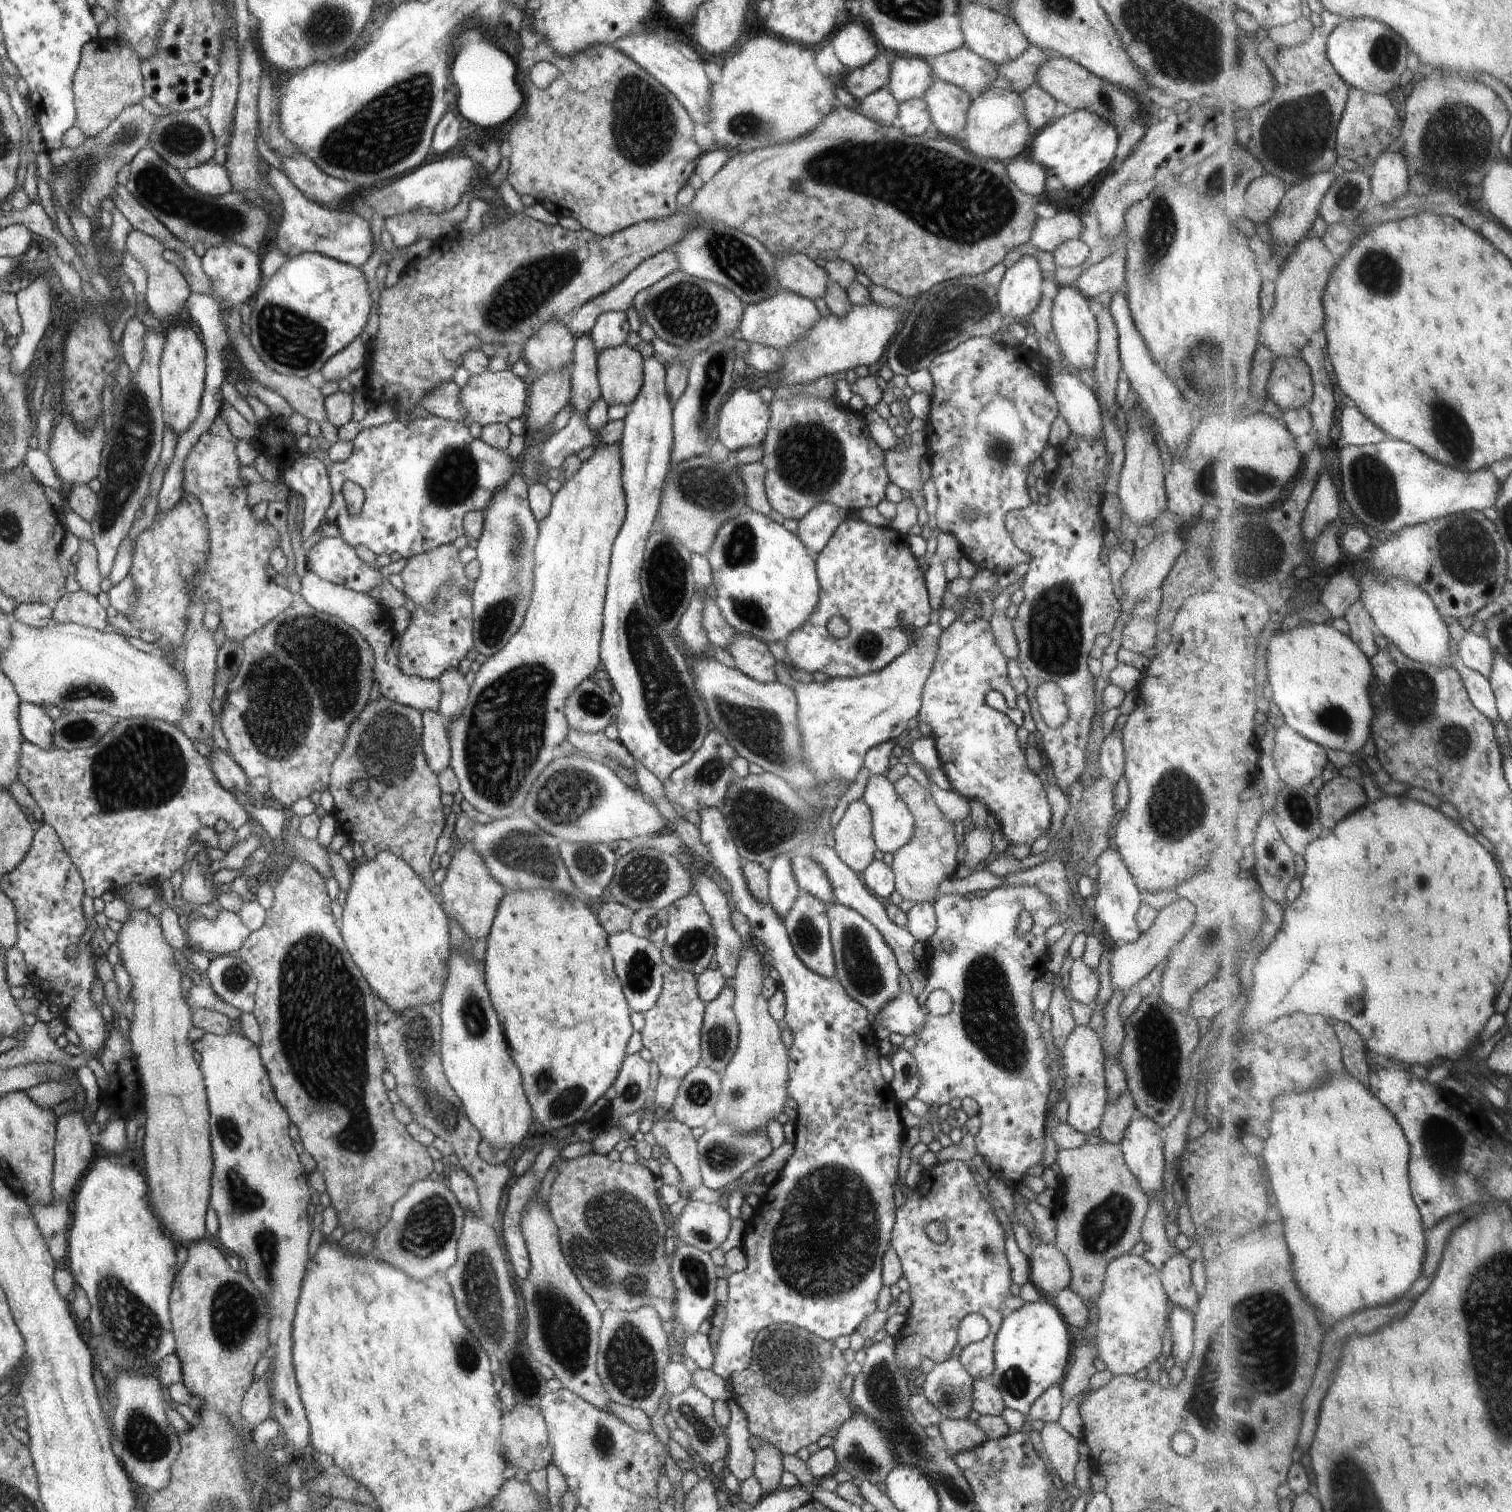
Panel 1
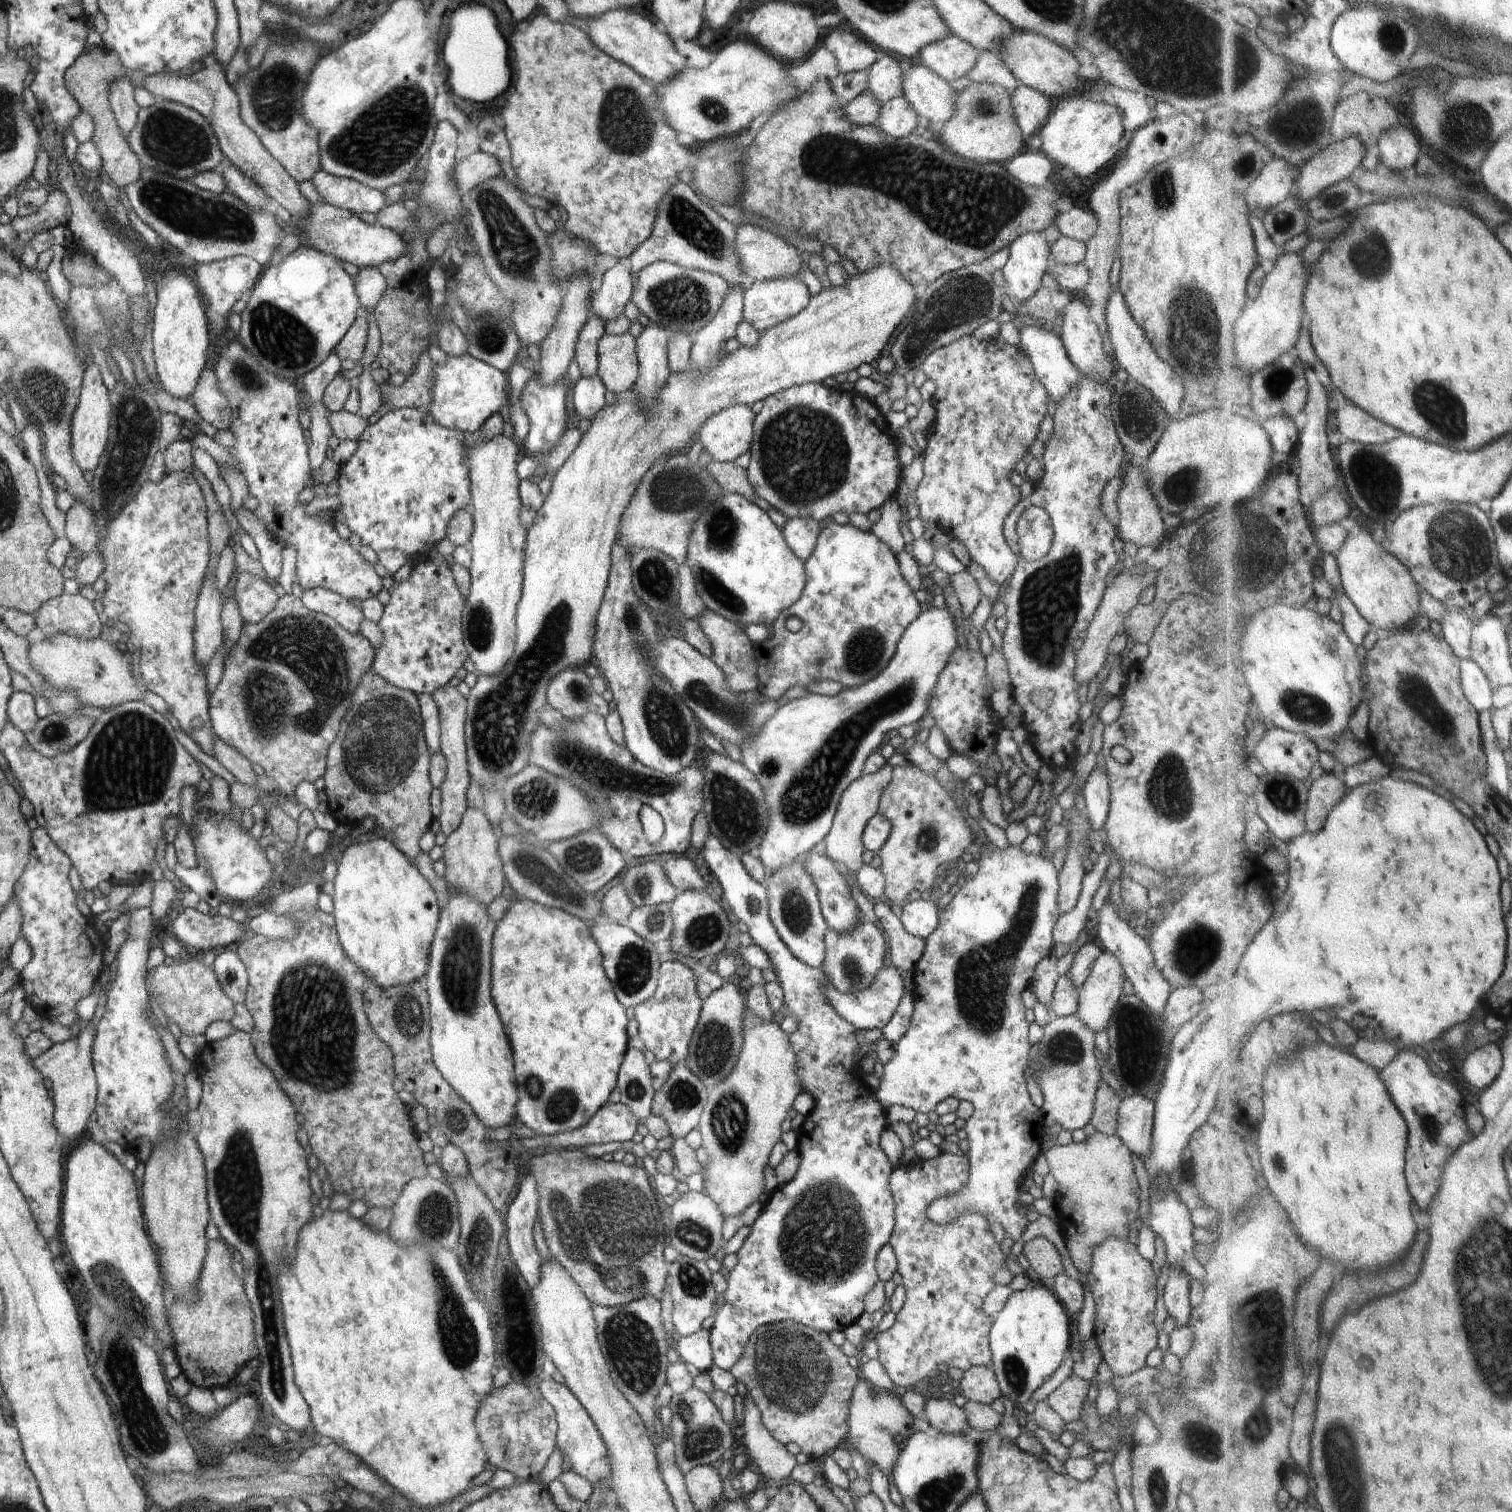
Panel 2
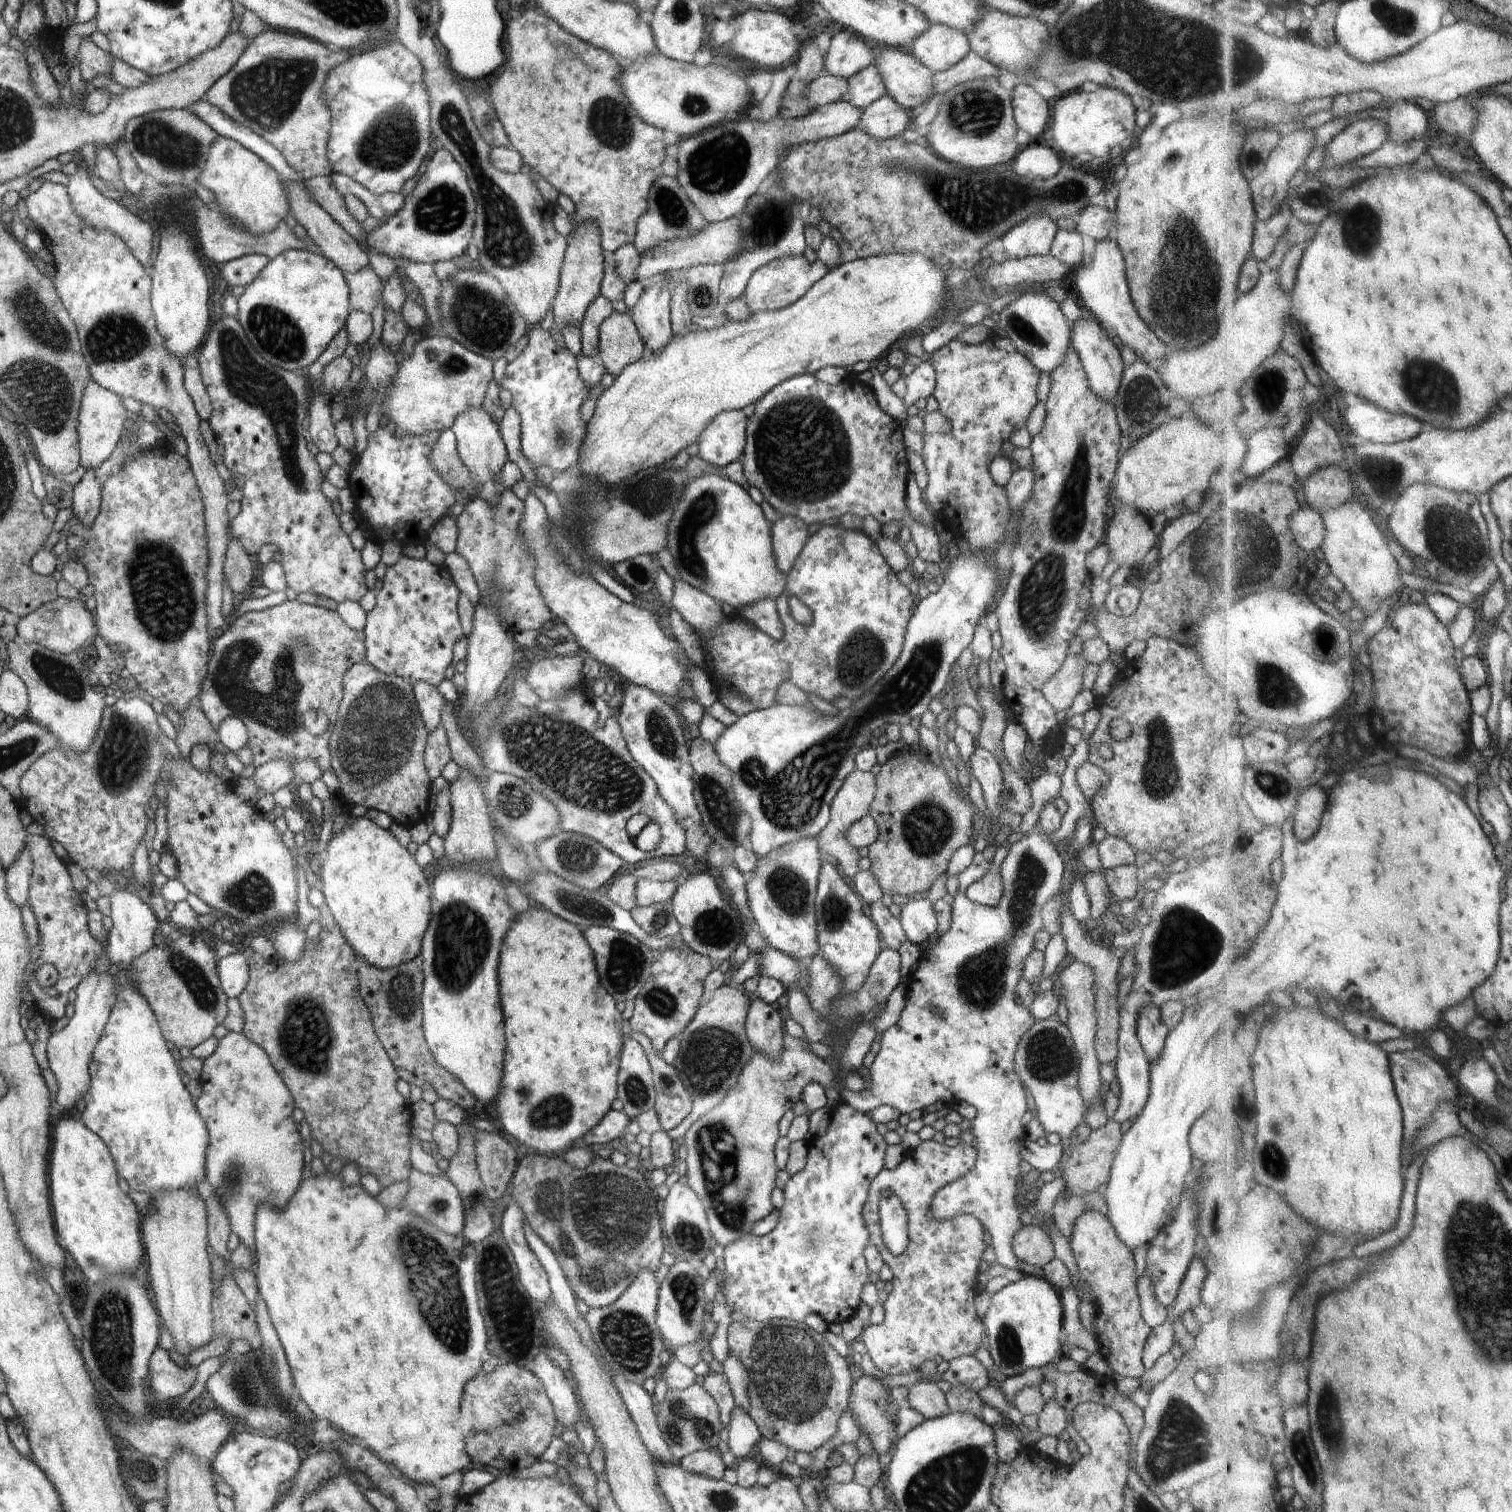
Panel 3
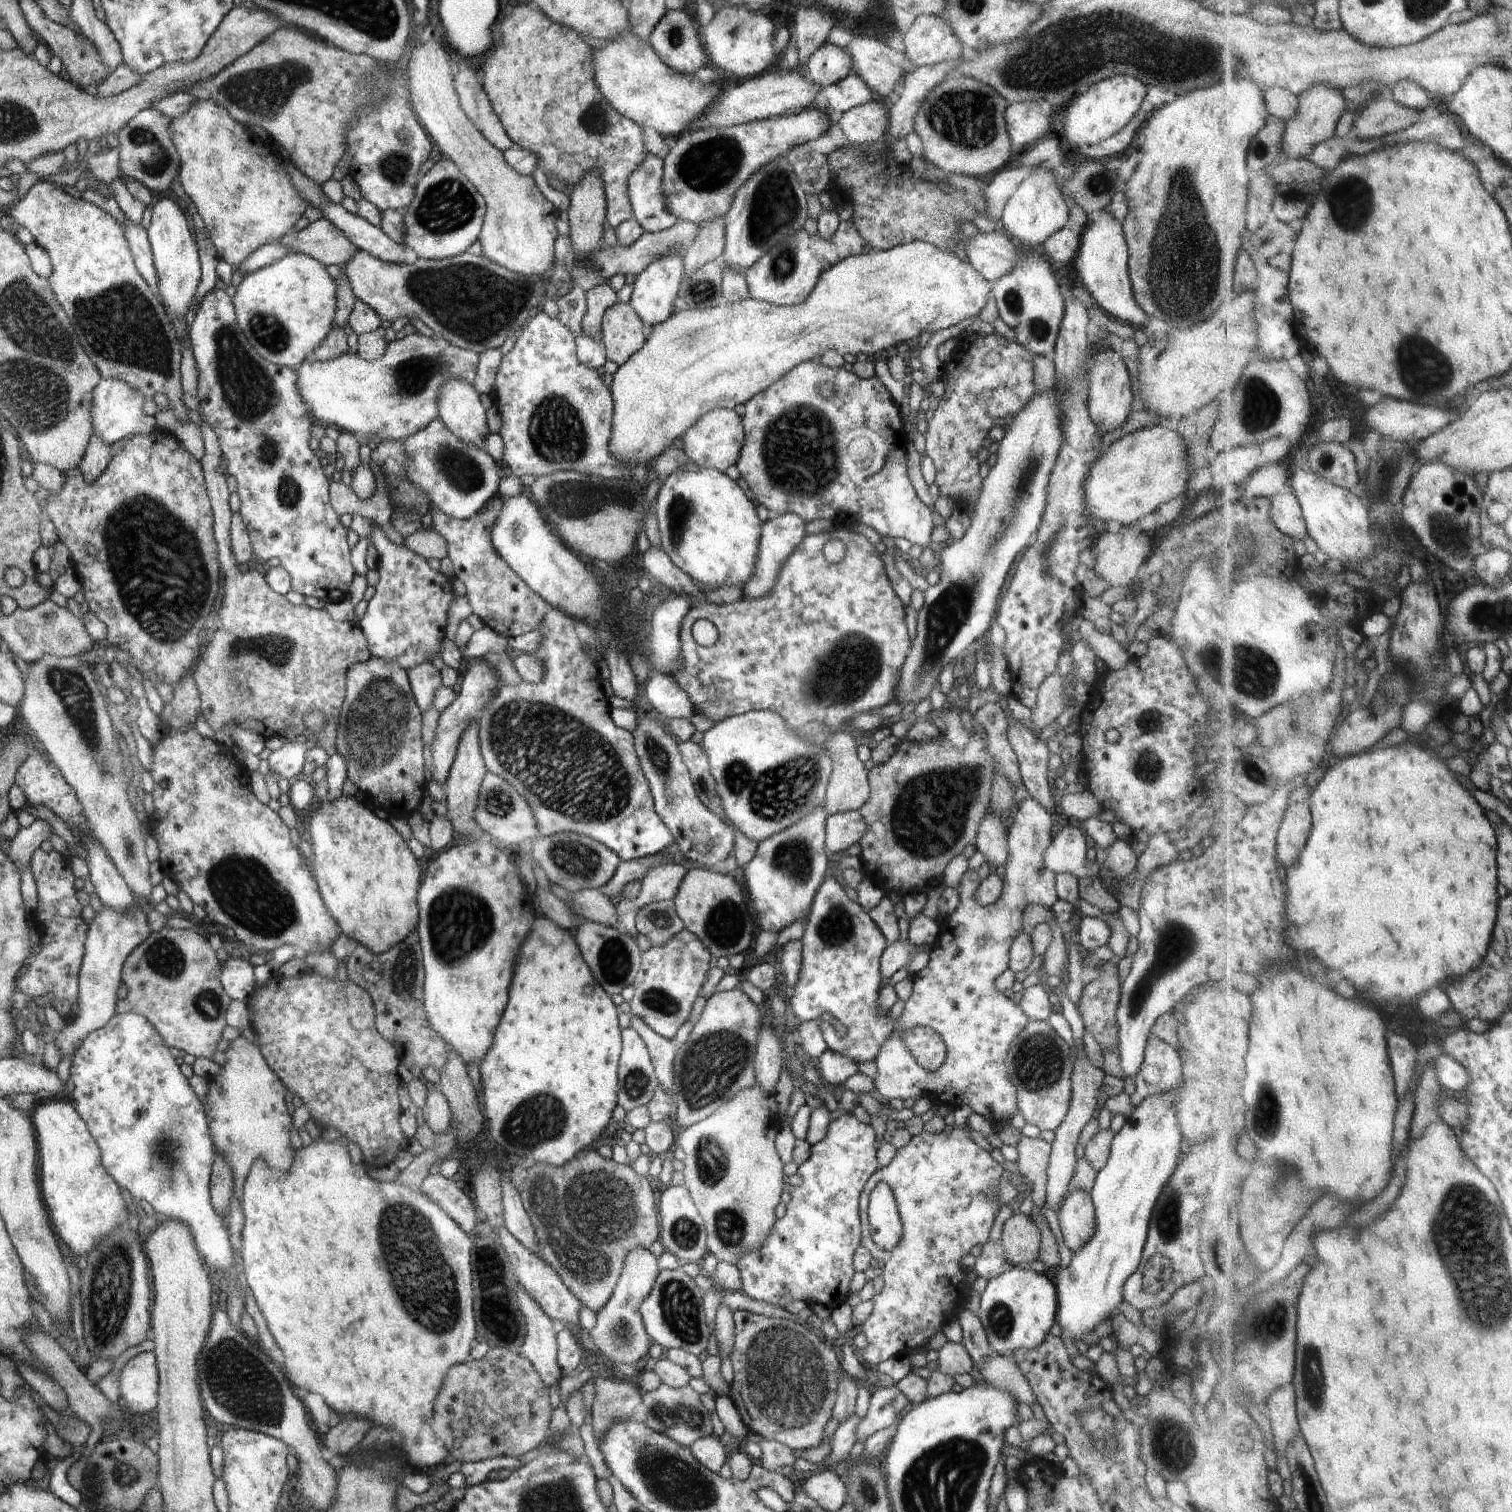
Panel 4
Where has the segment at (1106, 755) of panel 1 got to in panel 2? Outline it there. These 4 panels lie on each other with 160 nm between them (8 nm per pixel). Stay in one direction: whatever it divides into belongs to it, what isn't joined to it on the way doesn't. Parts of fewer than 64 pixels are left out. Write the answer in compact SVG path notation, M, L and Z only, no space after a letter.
M1105 764L1100 767L1093 765L1092 772L1088 776L1082 796L1084 797L1086 807L1085 815L1088 817L1088 824L1092 827L1095 837L1103 827L1111 804L1111 786Z

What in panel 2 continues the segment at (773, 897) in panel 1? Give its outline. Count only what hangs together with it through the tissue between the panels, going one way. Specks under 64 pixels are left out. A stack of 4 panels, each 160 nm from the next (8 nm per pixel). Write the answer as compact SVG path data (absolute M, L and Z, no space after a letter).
M946 606L936 609L924 607L920 616L908 625L897 644L897 651L884 670L873 679L857 687L843 688L833 696L808 693L799 699L781 702L776 714L765 723L747 745L741 748L742 764L753 772L764 789L770 820L756 856L764 865L766 876L771 877L790 866L800 856L825 840L830 832L837 806L844 791L863 775L865 760L874 751L880 751L884 736L908 724L919 725L927 714L928 696L951 652L958 646L956 626Z

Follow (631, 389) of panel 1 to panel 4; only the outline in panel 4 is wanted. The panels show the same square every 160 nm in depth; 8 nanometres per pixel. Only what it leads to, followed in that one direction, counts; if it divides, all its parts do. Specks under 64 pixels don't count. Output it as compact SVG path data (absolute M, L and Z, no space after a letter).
M614 304L608 308L601 330L606 358L618 367L639 352L647 340L648 329L630 304Z

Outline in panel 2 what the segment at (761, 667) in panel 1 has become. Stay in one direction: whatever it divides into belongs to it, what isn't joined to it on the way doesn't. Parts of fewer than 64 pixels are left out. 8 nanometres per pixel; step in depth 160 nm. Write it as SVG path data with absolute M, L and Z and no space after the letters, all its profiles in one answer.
M708 608L696 621L710 640L712 650L714 650L711 659L718 665L718 668L721 668L721 671L726 673L731 691L742 693L748 690L759 690L757 679L759 662L755 655L754 642L746 635L745 629Z

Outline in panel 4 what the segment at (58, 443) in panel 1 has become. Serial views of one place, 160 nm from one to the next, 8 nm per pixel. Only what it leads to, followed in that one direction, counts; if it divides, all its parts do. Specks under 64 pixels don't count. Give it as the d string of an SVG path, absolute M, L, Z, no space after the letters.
M102 379L92 392L92 430L104 444L111 446L134 434L149 434L157 430L157 423L148 416L143 406L146 398L142 392L128 386L124 380Z

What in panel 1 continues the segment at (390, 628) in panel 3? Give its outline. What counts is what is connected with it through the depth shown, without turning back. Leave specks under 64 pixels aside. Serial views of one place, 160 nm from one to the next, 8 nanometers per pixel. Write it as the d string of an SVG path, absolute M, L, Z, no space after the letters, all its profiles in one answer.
M449 581L439 589L433 605L435 608L428 611L415 604L415 610L410 612L412 622L399 634L401 642L397 661L399 670L405 675L421 679L438 679L447 668L458 667L460 661L475 647L471 596L457 583Z

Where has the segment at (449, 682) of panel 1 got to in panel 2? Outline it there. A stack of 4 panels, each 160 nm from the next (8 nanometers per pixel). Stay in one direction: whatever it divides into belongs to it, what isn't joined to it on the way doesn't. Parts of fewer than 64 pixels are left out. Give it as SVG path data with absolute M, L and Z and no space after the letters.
M444 685L432 694L440 716L441 753L447 760L447 775L442 783L441 814L438 818L440 830L446 836L452 834L459 826L464 813L467 811L466 791L471 784L471 776L467 769L467 752L465 743L465 716L467 713L467 699L454 686Z

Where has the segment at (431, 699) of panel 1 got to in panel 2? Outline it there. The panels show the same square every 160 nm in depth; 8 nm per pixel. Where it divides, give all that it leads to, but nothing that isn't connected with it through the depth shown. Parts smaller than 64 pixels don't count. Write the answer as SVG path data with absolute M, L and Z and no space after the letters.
M320 587L304 589L301 601L308 610L331 616L348 632L360 633L360 625L365 619L362 608L356 607L337 592Z

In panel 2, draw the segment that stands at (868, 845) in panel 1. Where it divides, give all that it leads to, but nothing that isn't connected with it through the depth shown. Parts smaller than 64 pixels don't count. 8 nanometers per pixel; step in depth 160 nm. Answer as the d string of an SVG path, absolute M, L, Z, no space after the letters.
M886 763L874 774L863 774L844 791L839 800L832 828L825 836L826 855L836 864L846 868L848 872L856 872L864 864L862 862L862 853L865 851L865 846L862 842L862 835L867 822L878 813L882 791L893 779L893 768L893 766Z

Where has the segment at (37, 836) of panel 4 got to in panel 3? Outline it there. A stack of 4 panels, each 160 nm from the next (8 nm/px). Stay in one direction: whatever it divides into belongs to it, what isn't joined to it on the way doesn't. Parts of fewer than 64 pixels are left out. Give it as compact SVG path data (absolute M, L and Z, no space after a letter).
M24 844L24 848L20 850L18 858L14 860L14 864L5 872L8 898L14 900L16 906L22 911L24 904L27 904L30 876L32 876L32 856L26 844Z

